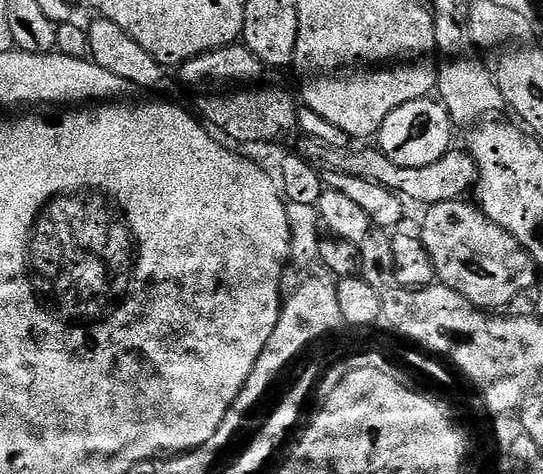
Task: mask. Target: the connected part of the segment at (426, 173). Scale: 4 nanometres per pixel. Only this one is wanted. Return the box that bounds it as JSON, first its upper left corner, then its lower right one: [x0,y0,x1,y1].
[298,138,476,209]

